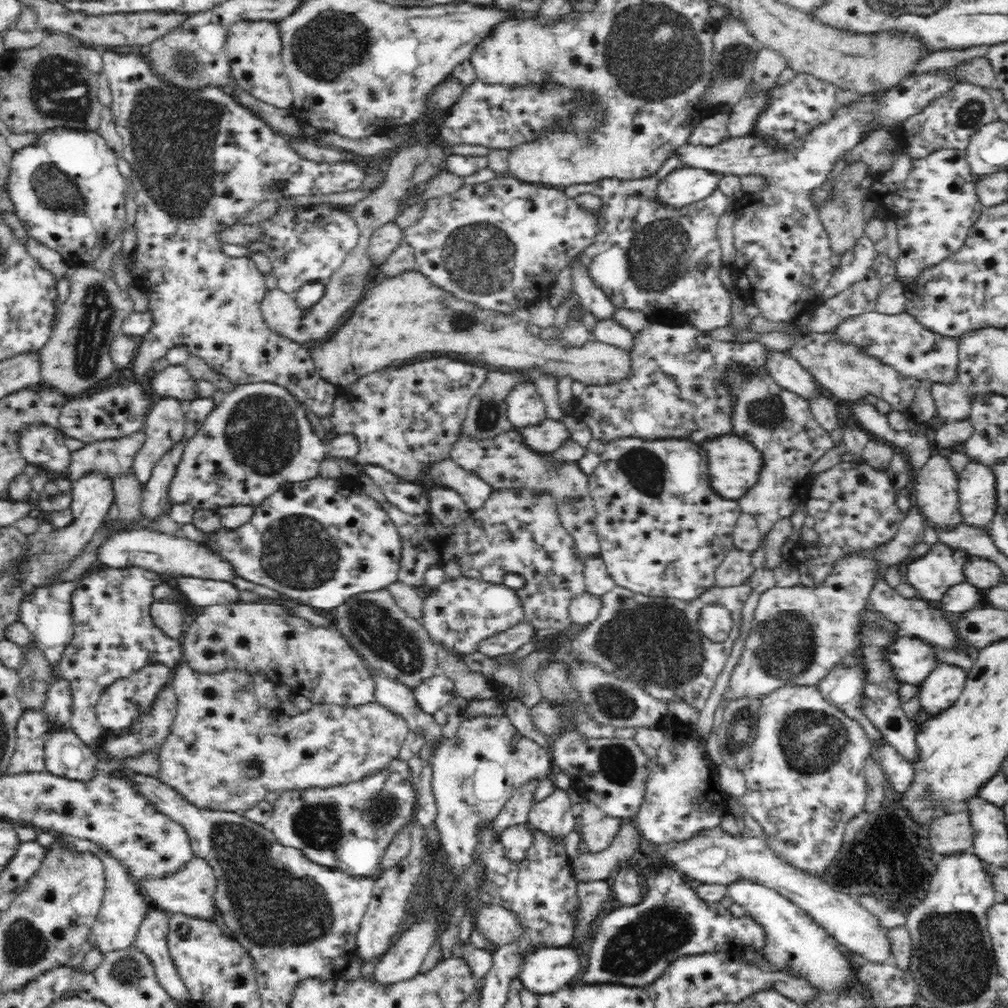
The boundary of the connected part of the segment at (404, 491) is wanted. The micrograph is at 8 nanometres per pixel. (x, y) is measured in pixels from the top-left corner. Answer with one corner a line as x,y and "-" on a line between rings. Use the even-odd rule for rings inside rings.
363,464
362,470
376,483
386,499
407,514
430,512
428,493
418,483
408,482
380,465

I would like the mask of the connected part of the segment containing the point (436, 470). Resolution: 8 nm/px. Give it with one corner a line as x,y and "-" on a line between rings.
452,458
436,462
431,469
433,482
456,490
466,502
469,511
484,506
493,488
490,487
476,472
469,472
456,464

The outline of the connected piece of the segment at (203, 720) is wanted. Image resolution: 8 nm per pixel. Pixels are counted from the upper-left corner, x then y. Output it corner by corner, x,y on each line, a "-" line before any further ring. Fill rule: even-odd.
182,658
171,672
170,683
177,696
177,712
170,734
168,734
166,742
158,752
158,760
160,761
160,775
158,775
158,778
160,781
167,782
174,789
178,789
188,801
199,807
227,811
246,811
256,805
259,800
264,799
270,790
281,792
316,785
318,787
336,786
360,780
368,775
377,776
386,768
389,762
397,758
401,744
404,742
404,737
409,733
404,717
392,712
376,700
360,706
312,705
309,710
296,716
285,715
279,709
266,709
260,706
254,694
252,672
236,669
235,667
212,671
211,673
202,672
192,669
188,661

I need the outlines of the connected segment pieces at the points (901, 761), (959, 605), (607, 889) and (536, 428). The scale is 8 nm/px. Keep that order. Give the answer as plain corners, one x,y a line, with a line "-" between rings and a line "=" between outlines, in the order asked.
872,742
871,756
880,760
884,771
887,773
886,778
892,784
894,790
904,795
904,792
908,791
912,782
914,782
915,765
906,760
888,743
875,746
=
964,580
950,585
939,600
940,608
951,615
978,606
984,600
984,593
=
600,880
590,882
579,882
579,897
582,903
582,910
580,910
578,918
578,928
574,940
572,940
572,949
576,949
576,942
590,932
592,922
596,920
598,914
604,909
603,905
612,897
612,887
608,883
=
548,418
542,419
536,425
517,428
516,431
521,436
521,441
536,454
549,454
556,450
564,439
570,437
561,421

